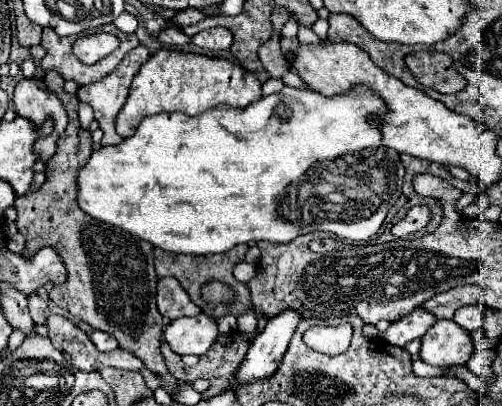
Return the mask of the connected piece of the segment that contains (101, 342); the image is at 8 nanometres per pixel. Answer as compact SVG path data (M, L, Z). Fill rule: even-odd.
M95 331L93 335L91 335L91 341L95 343L95 347L99 349L99 351L115 351L119 345L115 343L115 337L113 335L109 335L109 333L105 333L105 331Z

